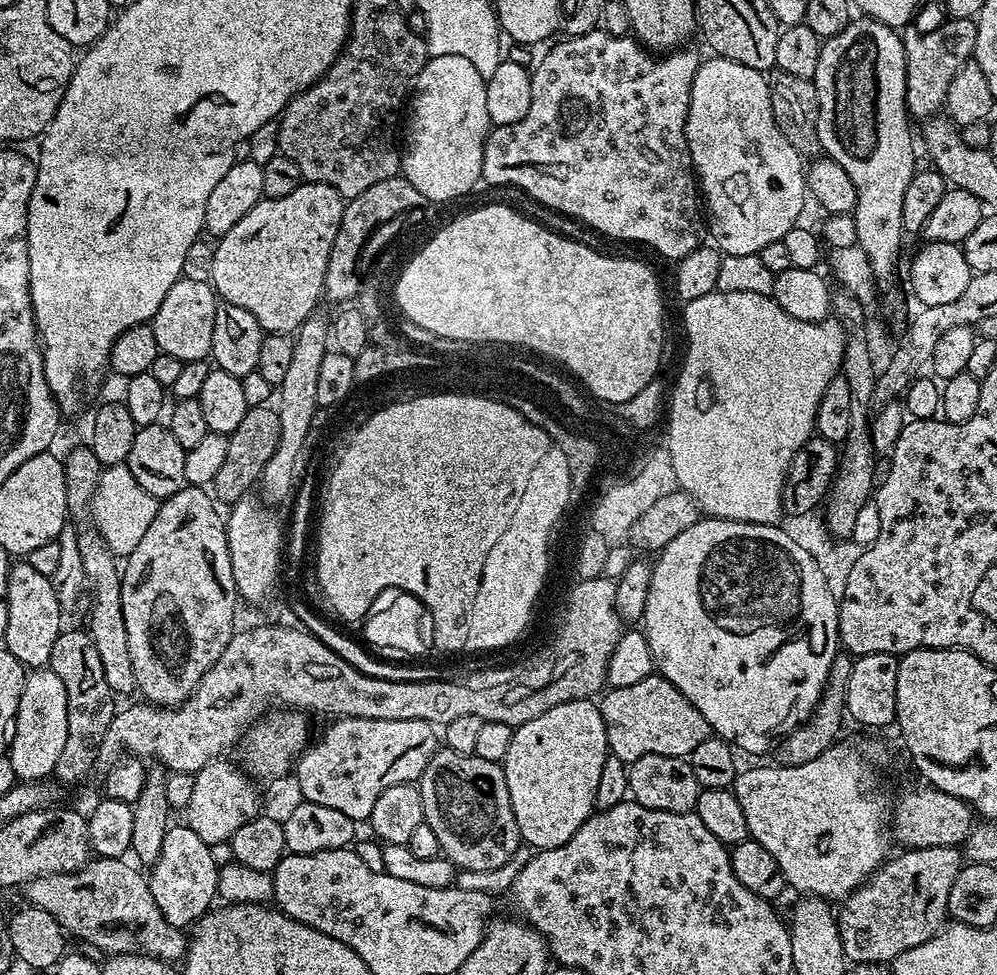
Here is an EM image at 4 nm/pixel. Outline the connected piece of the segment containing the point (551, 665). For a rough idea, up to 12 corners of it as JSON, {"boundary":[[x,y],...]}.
{"boundary":[[579,579],[538,657],[354,690],[349,716],[515,728],[605,687],[616,580]]}

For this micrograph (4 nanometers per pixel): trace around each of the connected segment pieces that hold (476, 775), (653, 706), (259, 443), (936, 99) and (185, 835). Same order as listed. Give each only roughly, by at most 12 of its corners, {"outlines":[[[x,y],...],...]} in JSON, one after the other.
{"outlines":[[[441,747],[418,787],[457,869],[522,843],[503,763]],[[659,674],[609,687],[608,751],[687,758],[706,718]],[[249,408],[210,485],[221,505],[257,487],[280,413]],[[971,17],[903,29],[907,108],[929,119],[975,55]],[[172,826],[148,876],[162,918],[195,925],[217,899],[213,849]]]}

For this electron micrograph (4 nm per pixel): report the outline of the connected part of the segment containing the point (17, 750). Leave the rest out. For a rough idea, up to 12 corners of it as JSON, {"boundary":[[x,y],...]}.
{"boundary":[[26,677],[8,755],[19,781],[55,773],[66,742],[66,686]]}

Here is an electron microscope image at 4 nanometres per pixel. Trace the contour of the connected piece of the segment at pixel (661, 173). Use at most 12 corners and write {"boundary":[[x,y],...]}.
{"boundary":[[569,36],[483,183],[681,260],[696,52]]}

